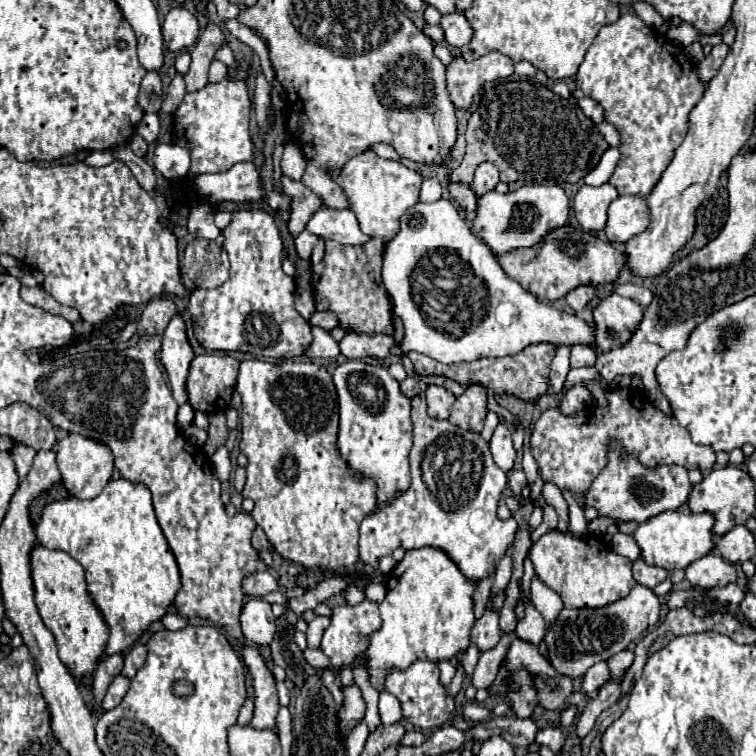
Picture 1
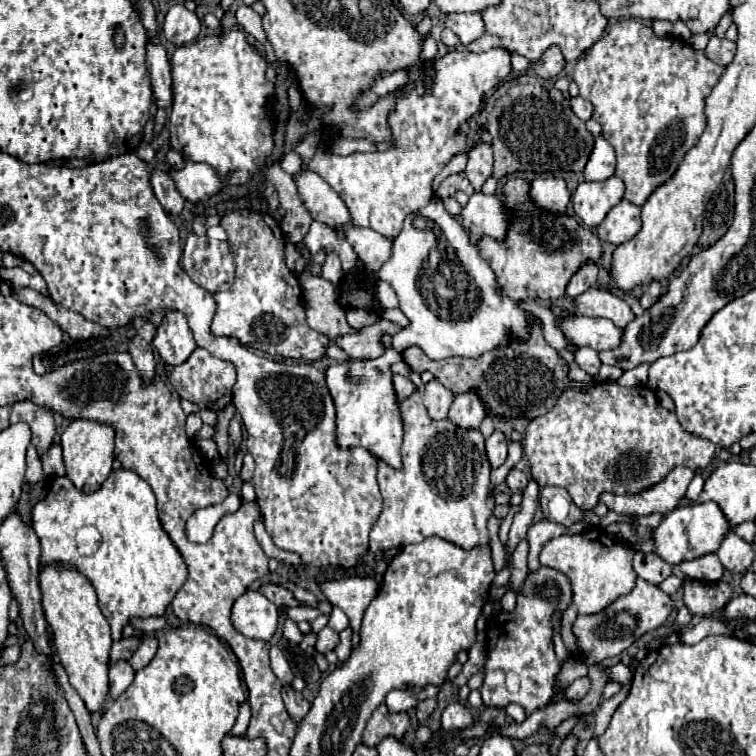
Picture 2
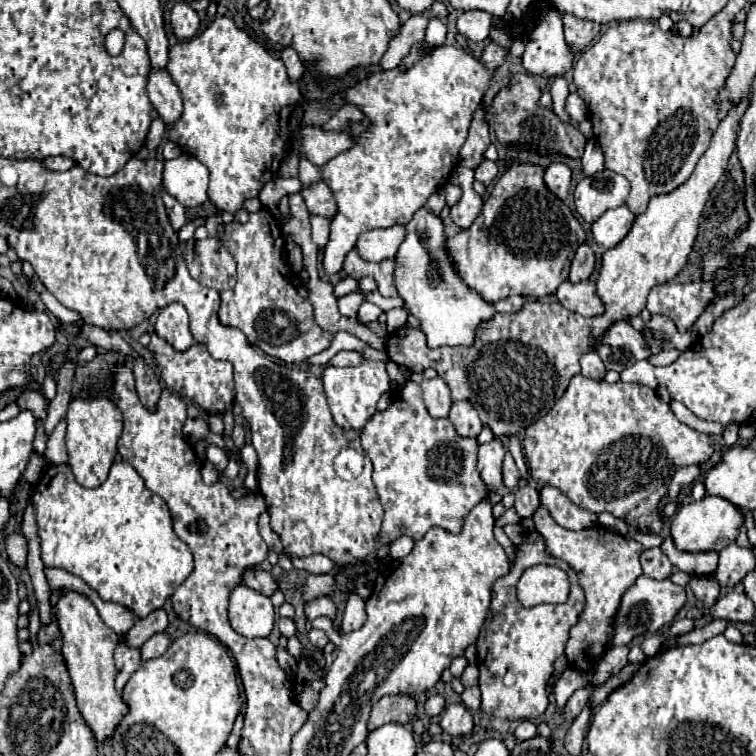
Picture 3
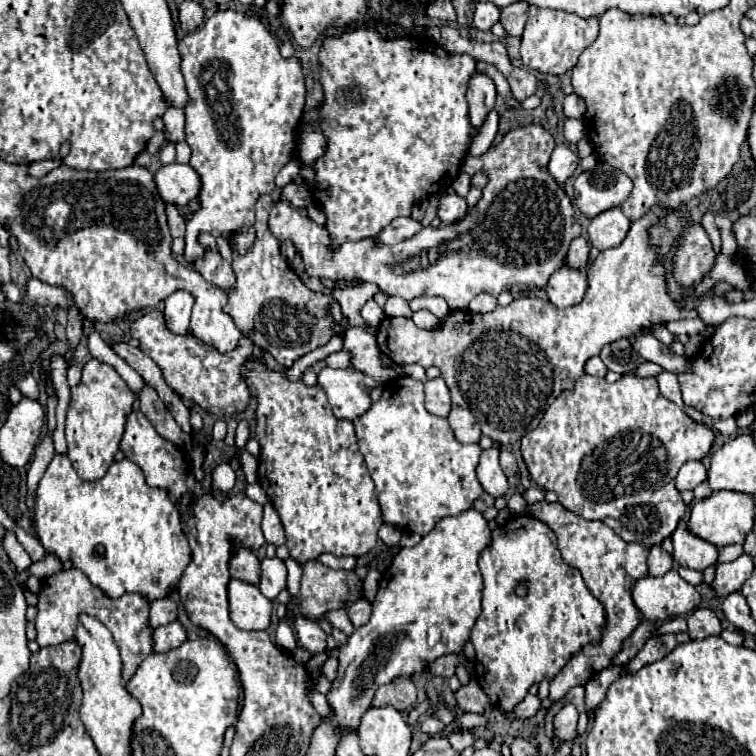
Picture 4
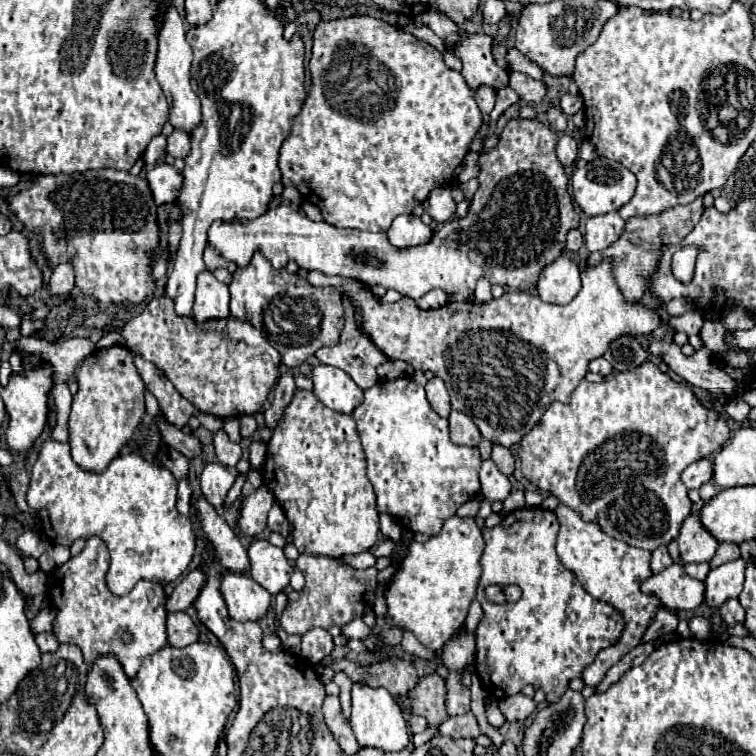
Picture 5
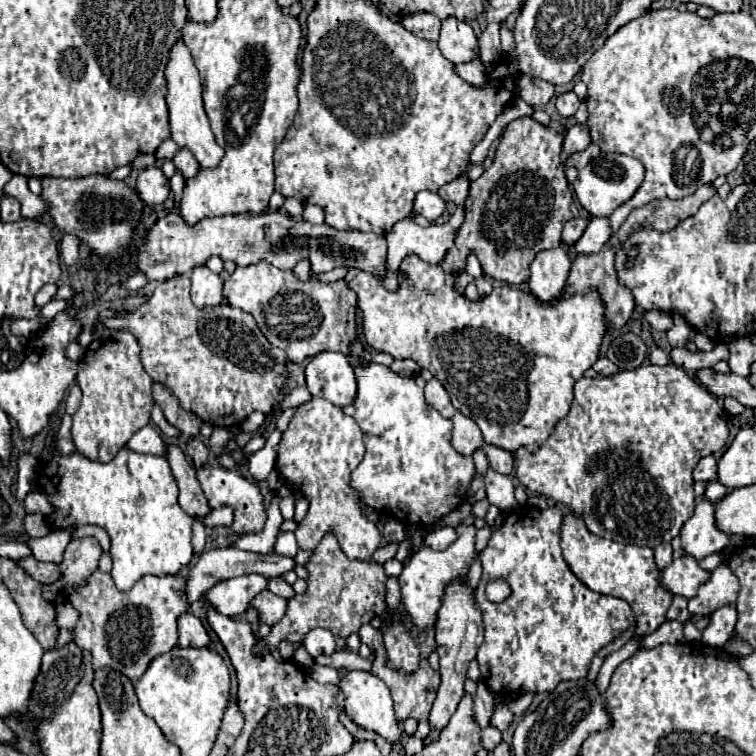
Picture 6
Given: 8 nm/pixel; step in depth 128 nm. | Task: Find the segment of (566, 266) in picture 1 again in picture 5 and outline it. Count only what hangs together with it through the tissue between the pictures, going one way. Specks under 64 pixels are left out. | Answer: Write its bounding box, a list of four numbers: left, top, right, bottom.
[207,118,580,302]

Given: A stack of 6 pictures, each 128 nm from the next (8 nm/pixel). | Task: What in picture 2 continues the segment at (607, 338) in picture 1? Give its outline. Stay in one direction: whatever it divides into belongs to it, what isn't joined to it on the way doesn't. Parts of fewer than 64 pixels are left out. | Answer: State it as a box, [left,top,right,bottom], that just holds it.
[574,288,634,328]

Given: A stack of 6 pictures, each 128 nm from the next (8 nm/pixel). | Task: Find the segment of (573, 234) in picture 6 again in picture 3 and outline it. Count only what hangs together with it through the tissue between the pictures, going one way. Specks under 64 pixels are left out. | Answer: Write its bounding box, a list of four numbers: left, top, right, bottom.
[570,244,596,282]

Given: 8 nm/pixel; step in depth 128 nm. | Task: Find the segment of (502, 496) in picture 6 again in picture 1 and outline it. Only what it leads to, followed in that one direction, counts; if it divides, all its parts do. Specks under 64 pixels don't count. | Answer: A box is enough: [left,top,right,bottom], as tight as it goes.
[490,422,516,472]

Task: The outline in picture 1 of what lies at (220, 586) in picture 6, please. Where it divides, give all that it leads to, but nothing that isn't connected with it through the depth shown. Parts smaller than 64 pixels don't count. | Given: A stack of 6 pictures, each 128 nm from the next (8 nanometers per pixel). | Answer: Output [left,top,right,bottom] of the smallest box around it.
[240,600,276,646]

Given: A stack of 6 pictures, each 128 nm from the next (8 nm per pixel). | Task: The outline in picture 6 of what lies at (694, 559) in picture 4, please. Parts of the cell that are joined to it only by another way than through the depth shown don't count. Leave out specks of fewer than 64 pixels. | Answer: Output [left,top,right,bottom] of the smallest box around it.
[680,500,742,560]

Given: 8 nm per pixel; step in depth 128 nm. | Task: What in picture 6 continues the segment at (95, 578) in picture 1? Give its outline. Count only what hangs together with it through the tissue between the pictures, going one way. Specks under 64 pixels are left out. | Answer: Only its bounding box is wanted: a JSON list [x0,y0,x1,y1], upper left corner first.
[36,448,192,592]

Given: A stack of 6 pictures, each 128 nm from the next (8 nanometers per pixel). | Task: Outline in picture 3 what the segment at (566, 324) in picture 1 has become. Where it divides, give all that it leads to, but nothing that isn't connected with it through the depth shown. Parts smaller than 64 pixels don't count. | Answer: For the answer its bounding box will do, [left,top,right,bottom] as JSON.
[394,208,650,360]

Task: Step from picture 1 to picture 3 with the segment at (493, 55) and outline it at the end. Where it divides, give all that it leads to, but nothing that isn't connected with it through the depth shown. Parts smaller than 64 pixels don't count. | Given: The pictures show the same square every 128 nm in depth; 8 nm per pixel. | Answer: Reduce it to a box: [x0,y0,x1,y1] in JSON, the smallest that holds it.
[320,46,490,274]

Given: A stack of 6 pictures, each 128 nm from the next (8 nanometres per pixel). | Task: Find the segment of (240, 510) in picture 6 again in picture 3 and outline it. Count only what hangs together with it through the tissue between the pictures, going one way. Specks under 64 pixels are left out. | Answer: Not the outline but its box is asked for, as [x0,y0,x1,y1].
[204,444,228,472]

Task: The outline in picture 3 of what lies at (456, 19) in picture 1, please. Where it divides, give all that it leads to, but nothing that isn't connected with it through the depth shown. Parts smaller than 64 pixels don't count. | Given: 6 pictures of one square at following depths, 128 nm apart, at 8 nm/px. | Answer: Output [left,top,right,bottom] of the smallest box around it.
[456,10,492,42]

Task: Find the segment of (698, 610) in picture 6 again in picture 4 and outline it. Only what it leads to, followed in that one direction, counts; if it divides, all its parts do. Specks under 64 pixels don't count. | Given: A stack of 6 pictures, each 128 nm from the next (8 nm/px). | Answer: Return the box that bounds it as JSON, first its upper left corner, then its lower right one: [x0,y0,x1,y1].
[712,554,754,598]

